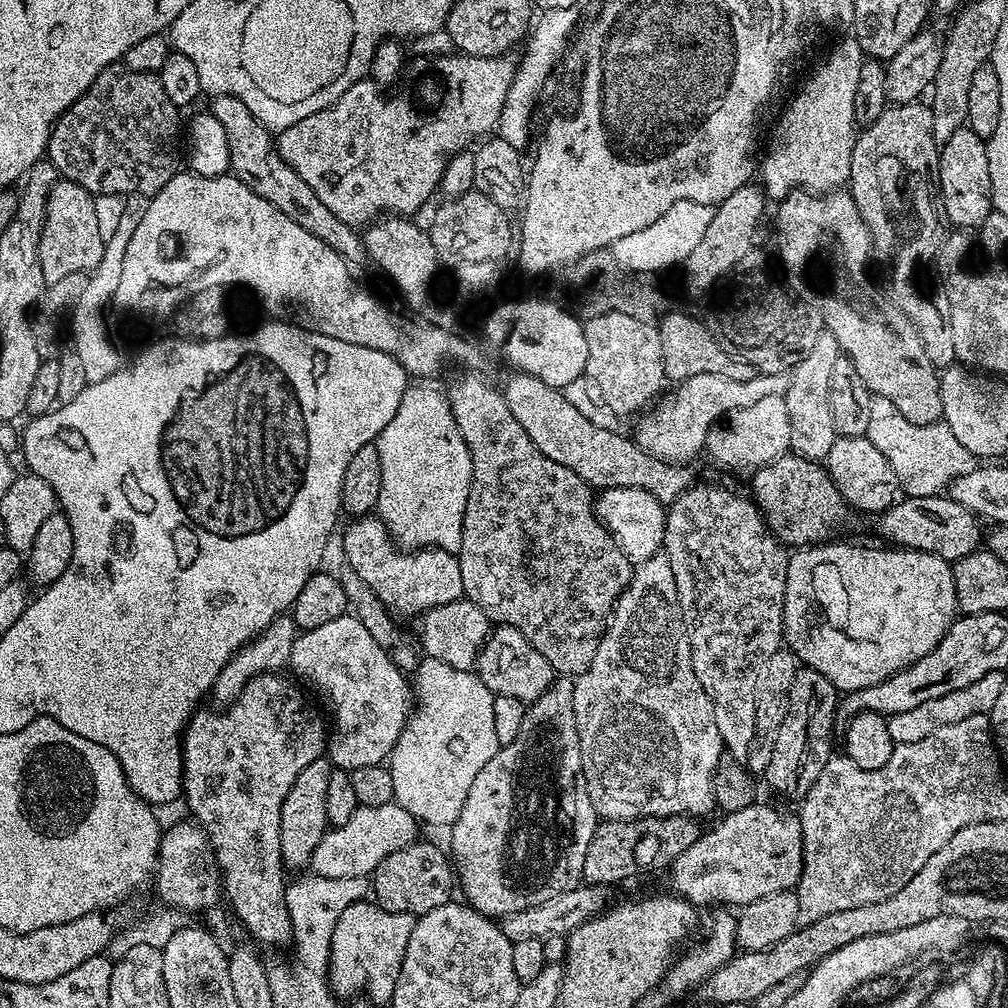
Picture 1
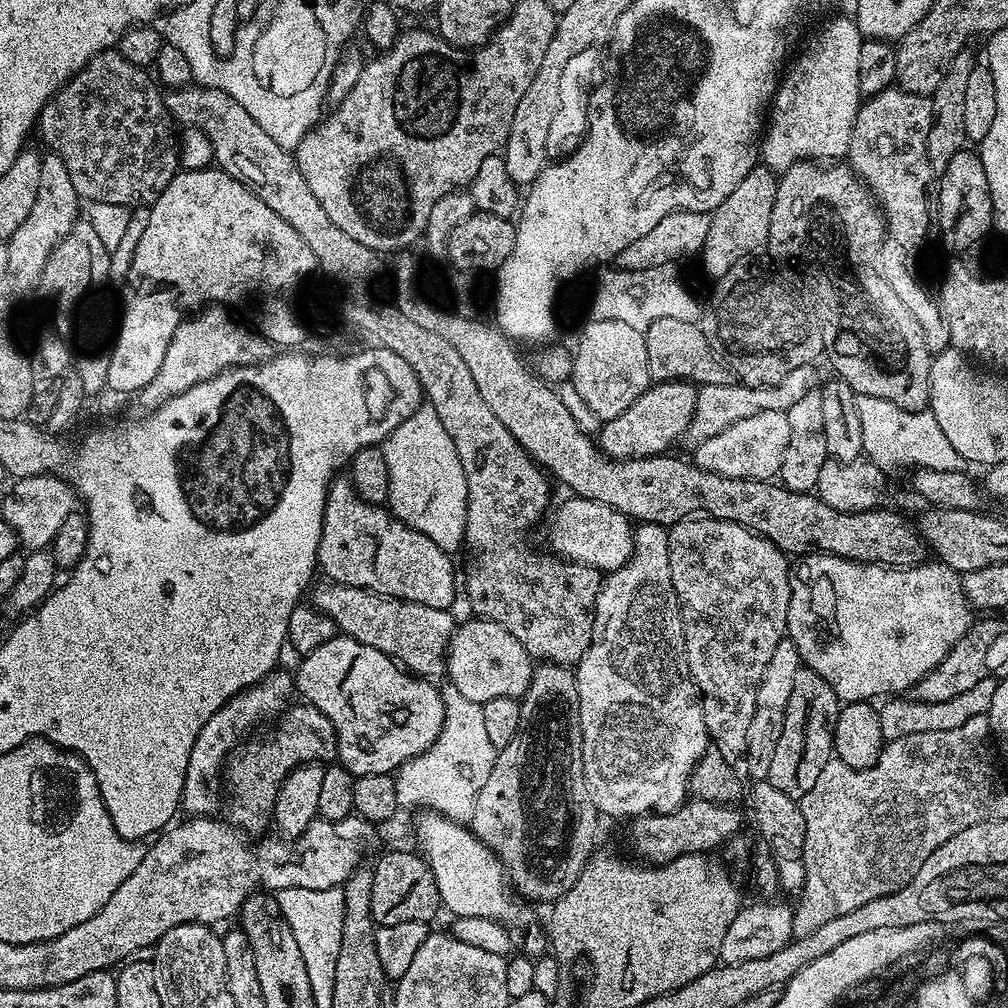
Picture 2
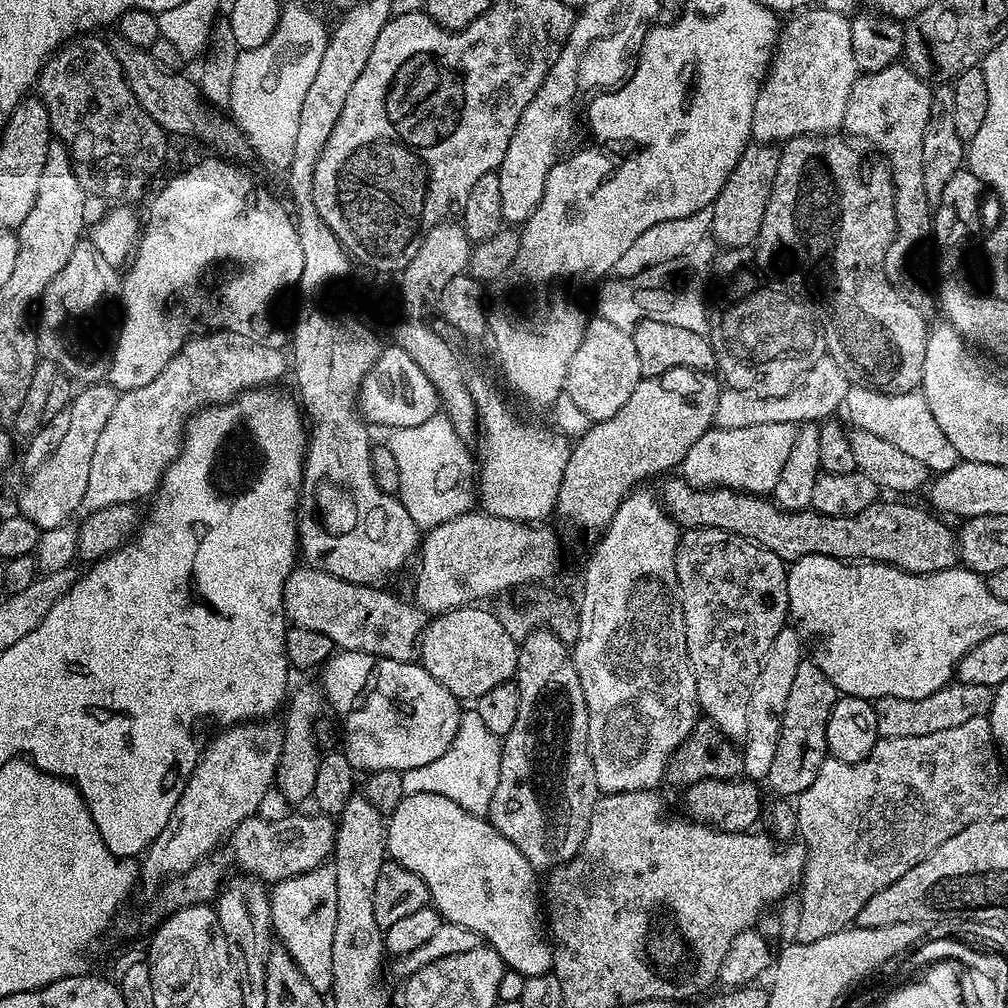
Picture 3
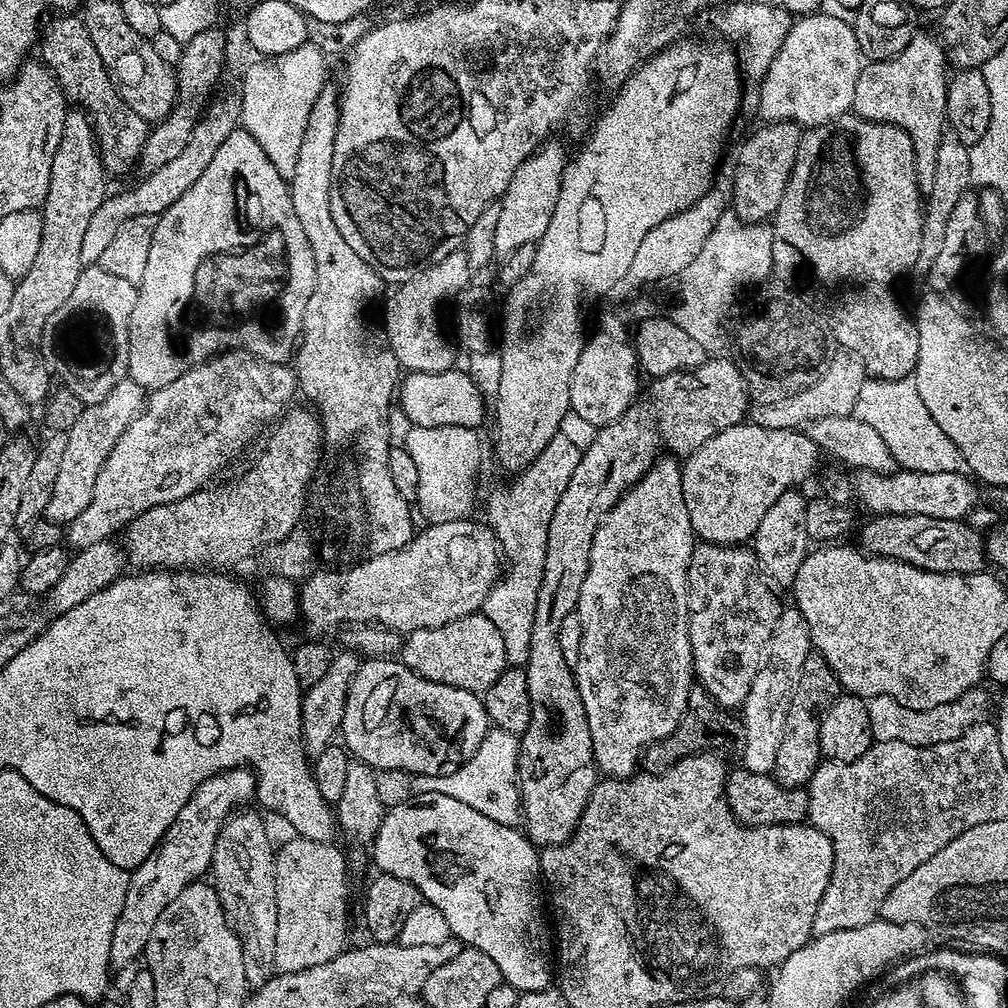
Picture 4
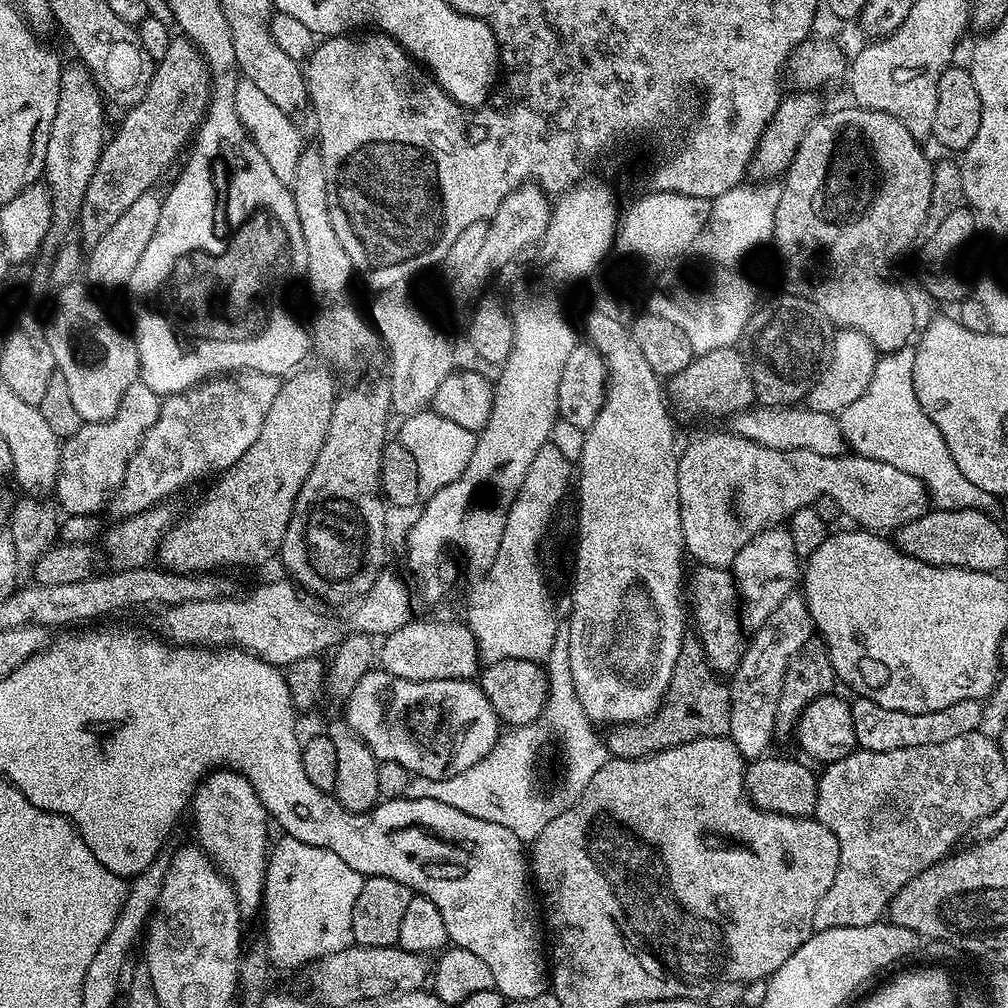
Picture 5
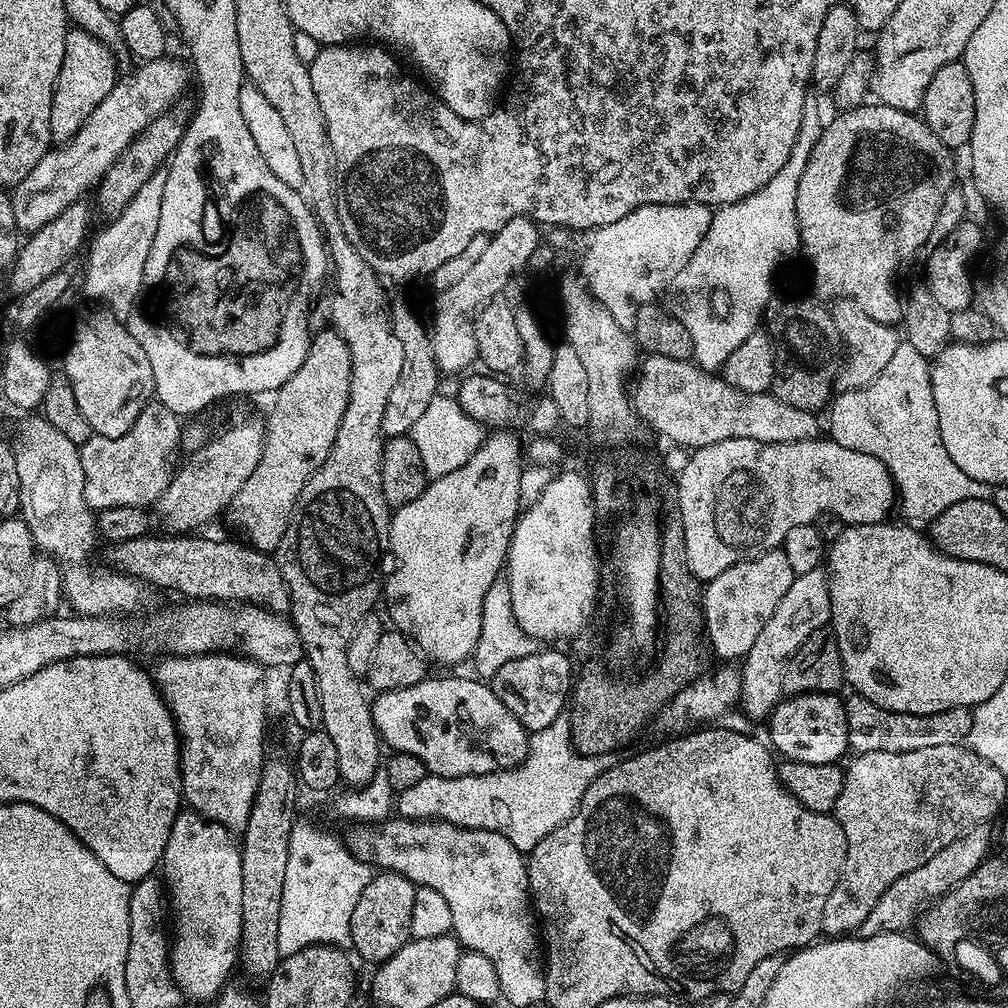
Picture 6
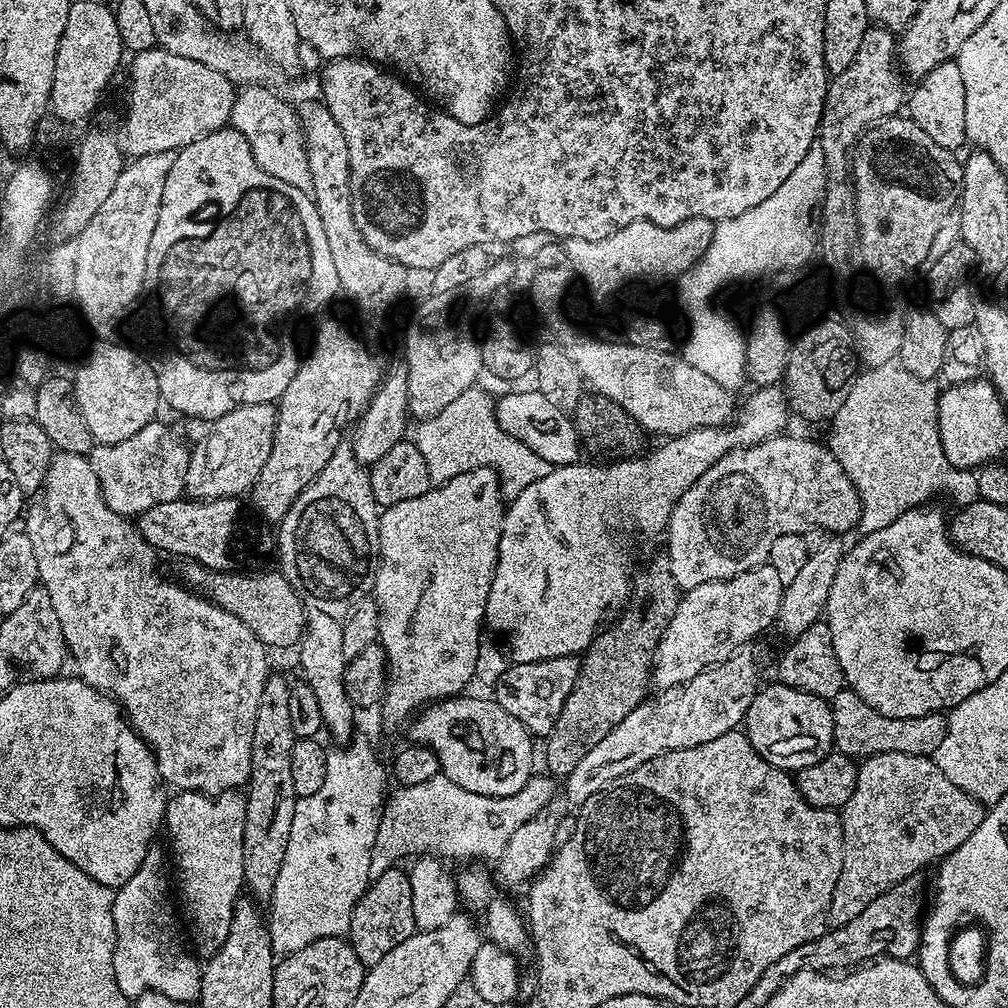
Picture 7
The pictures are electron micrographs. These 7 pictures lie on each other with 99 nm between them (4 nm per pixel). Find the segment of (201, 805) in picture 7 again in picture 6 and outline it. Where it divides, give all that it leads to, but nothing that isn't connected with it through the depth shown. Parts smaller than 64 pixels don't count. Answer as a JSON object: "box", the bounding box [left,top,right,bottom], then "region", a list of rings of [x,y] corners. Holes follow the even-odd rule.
{"box":[162,810,242,1002],"region":[[[181,810],[179,814],[176,815],[176,821],[174,822],[174,826],[170,830],[170,838],[166,842],[166,850],[164,851],[164,859],[162,861],[162,873],[164,872],[164,876],[162,875],[163,883],[166,885],[167,895],[170,897],[170,912],[176,915],[176,928],[174,924],[174,931],[170,936],[170,951],[168,953],[168,965],[170,966],[170,970],[172,971],[172,977],[174,978],[174,982],[178,987],[180,987],[180,995],[183,997],[185,1001],[188,1000],[208,1000],[208,1002],[215,1001],[216,997],[220,995],[222,989],[229,983],[228,980],[232,976],[232,968],[237,967],[238,964],[238,953],[240,951],[240,931],[242,930],[242,858],[240,857],[240,844],[238,843],[237,837],[233,835],[229,829],[225,828],[223,824],[219,824],[218,822],[214,822],[213,820],[208,820],[205,816],[199,816],[197,812],[191,810]]]}

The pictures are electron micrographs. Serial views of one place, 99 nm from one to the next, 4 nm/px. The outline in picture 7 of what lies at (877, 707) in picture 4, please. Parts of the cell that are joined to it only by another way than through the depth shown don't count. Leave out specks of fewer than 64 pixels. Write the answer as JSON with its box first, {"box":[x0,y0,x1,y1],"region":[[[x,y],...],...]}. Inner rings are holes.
{"box":[830,690,948,758],"region":[[[845,690],[830,701],[832,716],[836,719],[835,751],[853,758],[867,758],[878,754],[914,754],[931,757],[942,746],[942,740],[948,734],[947,715],[931,712],[918,718],[886,718],[878,714],[860,695]]]}

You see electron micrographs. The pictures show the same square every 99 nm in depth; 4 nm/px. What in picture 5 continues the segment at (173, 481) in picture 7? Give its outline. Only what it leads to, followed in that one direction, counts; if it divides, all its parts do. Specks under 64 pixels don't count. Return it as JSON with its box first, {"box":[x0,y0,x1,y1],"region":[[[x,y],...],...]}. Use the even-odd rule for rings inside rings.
{"box":[54,382,162,515],"region":[[[137,382],[124,393],[116,416],[96,423],[81,423],[78,434],[67,437],[60,450],[60,473],[54,493],[67,515],[99,513],[111,495],[120,487],[126,466],[138,450],[146,430],[154,426],[162,398],[150,386]]]}

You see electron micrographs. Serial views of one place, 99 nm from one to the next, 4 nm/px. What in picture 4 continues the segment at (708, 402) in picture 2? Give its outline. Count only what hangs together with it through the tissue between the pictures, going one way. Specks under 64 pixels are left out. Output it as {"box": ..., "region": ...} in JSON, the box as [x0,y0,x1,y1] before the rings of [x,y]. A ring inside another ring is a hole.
{"box":[747,355,862,430],"region":[[[829,355],[826,363],[814,379],[802,390],[790,394],[786,398],[778,398],[778,402],[753,403],[747,410],[747,419],[758,426],[766,426],[770,430],[783,428],[799,429],[812,419],[826,415],[846,415],[851,413],[858,390],[862,383],[862,372],[851,355]]]}

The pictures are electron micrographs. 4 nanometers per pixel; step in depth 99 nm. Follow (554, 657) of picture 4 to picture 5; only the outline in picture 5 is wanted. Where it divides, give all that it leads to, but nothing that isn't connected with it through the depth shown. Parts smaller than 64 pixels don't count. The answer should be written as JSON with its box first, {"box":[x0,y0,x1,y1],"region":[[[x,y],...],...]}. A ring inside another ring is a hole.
{"box":[666,347,757,418],"region":[[[735,347],[699,353],[692,359],[690,366],[686,366],[686,370],[674,374],[667,381],[666,388],[670,393],[671,403],[675,407],[677,404],[682,411],[693,412],[696,416],[732,418],[757,403],[748,361],[744,359],[743,351],[737,350]]]}

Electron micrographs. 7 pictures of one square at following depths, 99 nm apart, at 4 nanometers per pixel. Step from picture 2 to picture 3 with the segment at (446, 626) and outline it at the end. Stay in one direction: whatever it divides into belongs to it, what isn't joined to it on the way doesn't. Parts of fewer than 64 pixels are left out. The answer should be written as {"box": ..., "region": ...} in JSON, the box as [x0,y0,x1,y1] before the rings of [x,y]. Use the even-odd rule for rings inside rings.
{"box":[284,566,426,661],"region":[[[296,566],[293,567],[291,574],[288,575],[288,581],[284,584],[284,615],[293,625],[295,625],[295,627],[326,634],[326,638],[330,638],[337,649],[345,652],[365,652],[366,654],[370,654],[377,658],[383,658],[385,660],[411,661],[413,657],[417,655],[420,635],[422,635],[426,627],[425,613],[421,612],[420,609],[416,607],[415,603],[408,602],[408,604],[406,604],[404,601],[399,600],[398,597],[391,596],[388,592],[383,592],[382,589],[383,587],[380,586],[373,586],[370,584],[351,584],[345,580],[339,580],[338,578],[334,578],[330,574],[323,572],[321,568]]]}

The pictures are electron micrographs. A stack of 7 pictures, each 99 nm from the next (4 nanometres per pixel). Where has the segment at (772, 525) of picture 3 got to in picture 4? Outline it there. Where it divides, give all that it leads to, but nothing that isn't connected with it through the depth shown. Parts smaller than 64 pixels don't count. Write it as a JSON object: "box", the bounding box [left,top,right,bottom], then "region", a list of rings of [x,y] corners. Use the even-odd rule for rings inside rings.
{"box":[859,514,985,572],"region":[[[872,514],[860,528],[859,547],[873,556],[901,560],[927,572],[979,572],[985,567],[984,536],[963,519],[926,518],[922,514]]]}

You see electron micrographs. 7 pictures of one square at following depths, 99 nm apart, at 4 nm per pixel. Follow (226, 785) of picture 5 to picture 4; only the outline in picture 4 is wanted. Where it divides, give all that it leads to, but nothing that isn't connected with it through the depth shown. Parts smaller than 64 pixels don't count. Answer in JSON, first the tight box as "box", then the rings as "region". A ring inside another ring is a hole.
{"box":[210,810,278,989],"region":[[[236,810],[229,815],[217,834],[216,845],[212,854],[210,883],[216,889],[222,902],[222,910],[228,919],[228,925],[234,930],[242,948],[242,970],[249,989],[262,986],[262,982],[273,975],[276,959],[274,958],[274,938],[278,932],[278,898],[276,897],[276,857],[274,844],[268,841],[268,832],[260,821],[261,813]]]}

